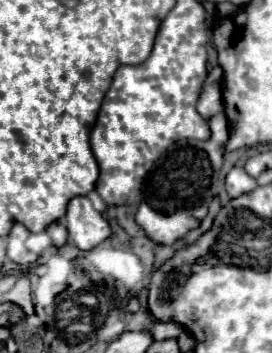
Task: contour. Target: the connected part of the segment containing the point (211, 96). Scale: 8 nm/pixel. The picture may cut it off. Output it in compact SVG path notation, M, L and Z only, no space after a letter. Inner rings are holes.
M217 65L208 73L204 81L204 91L202 91L200 101L198 101L198 113L206 119L220 113L220 111L224 111L222 93L218 89L218 81L220 81L222 75L223 70L220 65Z

